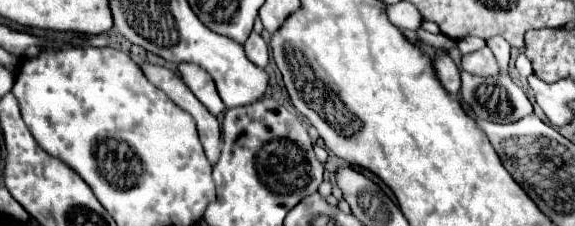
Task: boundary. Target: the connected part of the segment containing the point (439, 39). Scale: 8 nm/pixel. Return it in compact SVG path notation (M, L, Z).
M417 29L415 33L417 33L419 43L421 43L421 45L425 45L425 47L431 47L431 49L447 49L447 51L449 51L451 47L455 47L455 45L457 45L457 41L453 41L453 39L445 37L443 33L433 35L433 33L427 33L425 29Z

